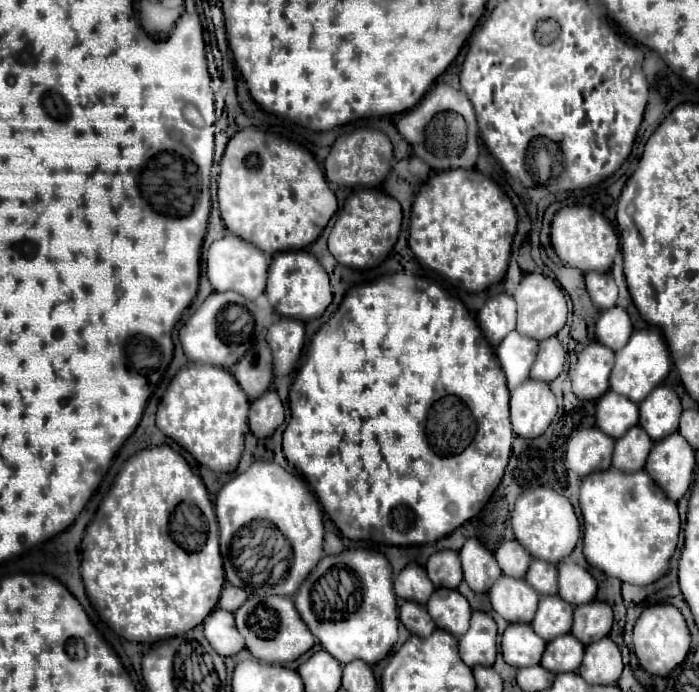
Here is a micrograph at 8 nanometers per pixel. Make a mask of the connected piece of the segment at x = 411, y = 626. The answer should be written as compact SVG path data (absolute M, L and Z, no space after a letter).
M406 601L400 607L400 621L410 633L414 633L418 637L430 637L432 631L436 629L426 607L420 603L412 603L412 601Z

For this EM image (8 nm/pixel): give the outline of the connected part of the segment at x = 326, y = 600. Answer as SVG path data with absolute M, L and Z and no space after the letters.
M346 549L340 555L322 557L308 579L300 585L298 593L294 595L294 603L312 635L318 637L320 645L340 663L350 663L352 659L360 659L368 665L378 663L398 641L398 611L392 587L392 567L388 559L378 551Z

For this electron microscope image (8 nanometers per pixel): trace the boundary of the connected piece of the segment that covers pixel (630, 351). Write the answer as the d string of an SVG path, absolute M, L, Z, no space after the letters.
M642 329L632 333L632 339L626 347L616 351L616 365L610 375L610 389L618 395L640 403L654 387L658 387L670 371L670 353L660 329Z

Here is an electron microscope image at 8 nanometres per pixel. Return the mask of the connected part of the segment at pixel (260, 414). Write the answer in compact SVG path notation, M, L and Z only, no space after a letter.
M274 389L252 401L248 425L256 437L270 437L284 423L284 407Z

